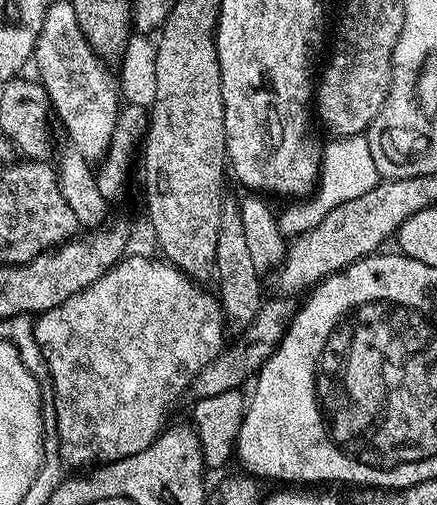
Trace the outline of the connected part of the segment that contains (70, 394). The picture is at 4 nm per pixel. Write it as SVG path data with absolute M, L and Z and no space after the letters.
M124 255L112 267L106 271L94 283L90 283L84 290L71 295L60 306L52 310L46 310L35 318L36 333L34 340L36 346L40 348L40 356L46 366L46 373L52 376L52 405L56 418L57 435L60 437L60 458L65 466L88 465L93 463L107 463L110 461L121 461L123 457L129 457L135 453L140 453L144 449L150 448L153 441L160 436L165 428L164 416L168 413L172 401L179 399L183 393L189 392L193 379L222 352L226 346L225 319L221 313L219 300L210 292L203 293L201 286L187 277L181 269L175 265L168 264L163 259L155 256Z

